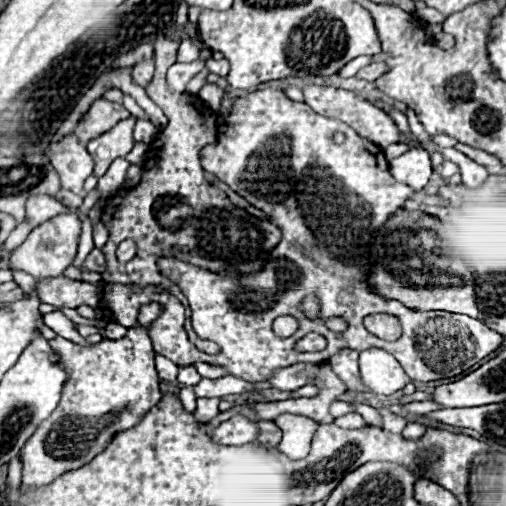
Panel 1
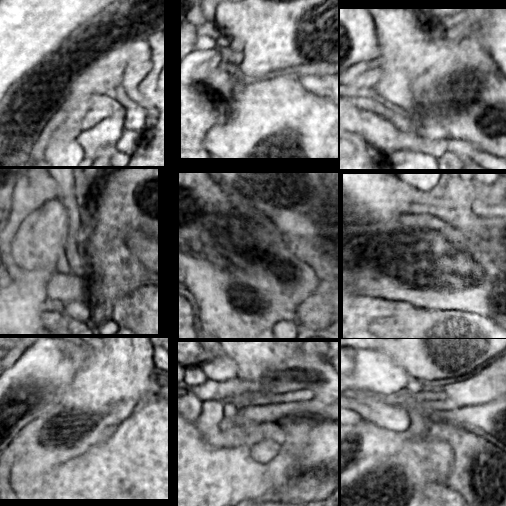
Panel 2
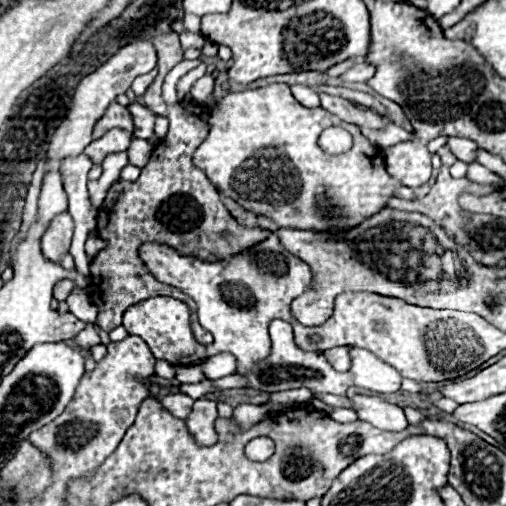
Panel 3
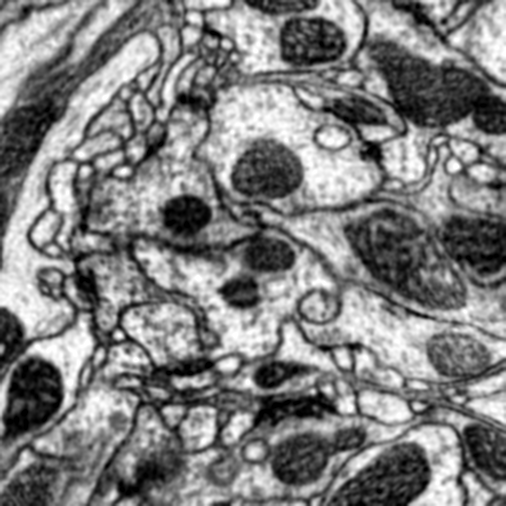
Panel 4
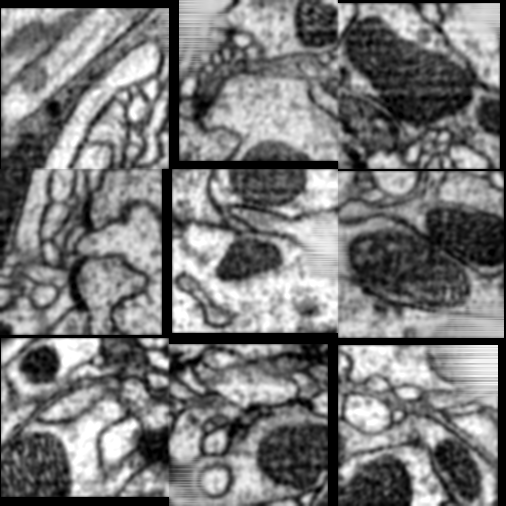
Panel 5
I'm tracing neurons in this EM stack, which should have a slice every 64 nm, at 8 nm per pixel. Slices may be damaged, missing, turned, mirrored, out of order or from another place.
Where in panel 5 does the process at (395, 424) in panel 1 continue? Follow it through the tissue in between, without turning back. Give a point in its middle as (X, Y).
(370, 415)

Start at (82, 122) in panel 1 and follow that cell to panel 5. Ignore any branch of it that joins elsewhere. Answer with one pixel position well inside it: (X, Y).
(112, 129)

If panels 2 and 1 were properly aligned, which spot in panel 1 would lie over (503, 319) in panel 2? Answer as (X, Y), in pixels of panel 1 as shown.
(492, 319)

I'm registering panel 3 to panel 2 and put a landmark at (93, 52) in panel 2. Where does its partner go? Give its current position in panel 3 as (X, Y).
(102, 55)

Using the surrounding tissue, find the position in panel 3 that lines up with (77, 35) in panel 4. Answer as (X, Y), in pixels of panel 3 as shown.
(72, 34)

